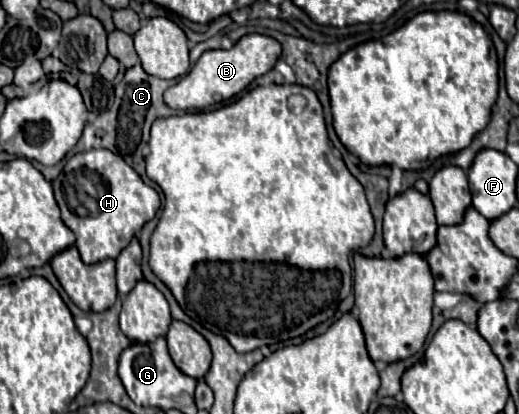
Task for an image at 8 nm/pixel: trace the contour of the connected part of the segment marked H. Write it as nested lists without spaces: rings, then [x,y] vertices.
[[[91,149],[73,155],[65,167],[63,173],[53,181],[53,191],[57,205],[61,207],[61,219],[63,223],[75,233],[77,237],[77,249],[81,253],[83,263],[97,263],[103,259],[115,259],[125,245],[129,245],[131,237],[137,229],[141,229],[149,219],[155,217],[161,201],[153,187],[145,185],[143,179],[137,175],[133,167],[129,167],[121,155],[109,151],[109,149]]]

